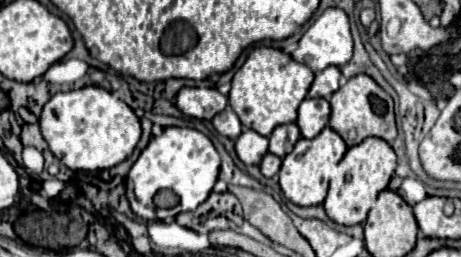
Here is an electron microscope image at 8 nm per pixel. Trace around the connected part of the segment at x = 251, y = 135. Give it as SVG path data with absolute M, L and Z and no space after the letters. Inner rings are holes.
M244 130L236 138L236 154L244 164L260 164L266 152L268 152L268 138L254 130Z

